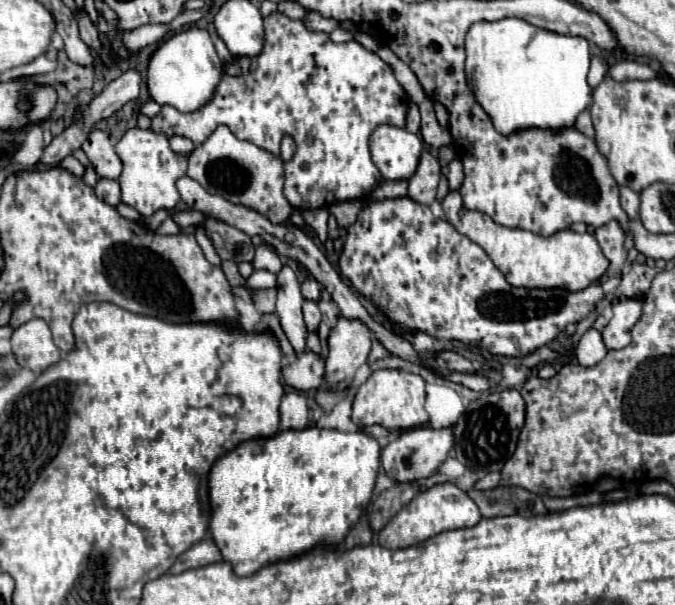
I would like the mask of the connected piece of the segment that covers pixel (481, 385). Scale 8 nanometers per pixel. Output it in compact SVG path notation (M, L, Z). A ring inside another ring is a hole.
M450 374L446 378L470 388L470 390L488 390L490 388L490 380L480 374Z

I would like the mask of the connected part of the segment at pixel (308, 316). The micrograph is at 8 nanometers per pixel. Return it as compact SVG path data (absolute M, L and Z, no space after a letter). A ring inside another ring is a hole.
M304 300L302 310L304 310L304 322L306 322L308 330L316 332L316 330L318 330L318 324L320 324L320 320L322 320L322 312L320 312L318 304L312 302L312 300Z

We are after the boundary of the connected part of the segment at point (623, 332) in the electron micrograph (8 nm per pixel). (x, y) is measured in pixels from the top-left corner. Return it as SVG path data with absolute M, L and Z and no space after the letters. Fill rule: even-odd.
M620 298L614 304L614 316L602 332L608 350L620 350L630 344L630 330L640 320L642 306L642 298Z

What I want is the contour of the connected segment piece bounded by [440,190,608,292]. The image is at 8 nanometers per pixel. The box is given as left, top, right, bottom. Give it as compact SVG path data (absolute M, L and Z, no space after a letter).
M458 190L448 192L448 196L440 202L444 208L446 220L472 242L484 248L484 252L492 258L496 268L506 276L512 286L520 288L566 288L566 290L584 290L592 282L596 282L608 268L608 260L604 258L596 238L592 234L578 234L572 230L560 230L550 238L538 236L526 230L512 230L496 224L492 218L480 212L466 210L462 204L462 196Z

